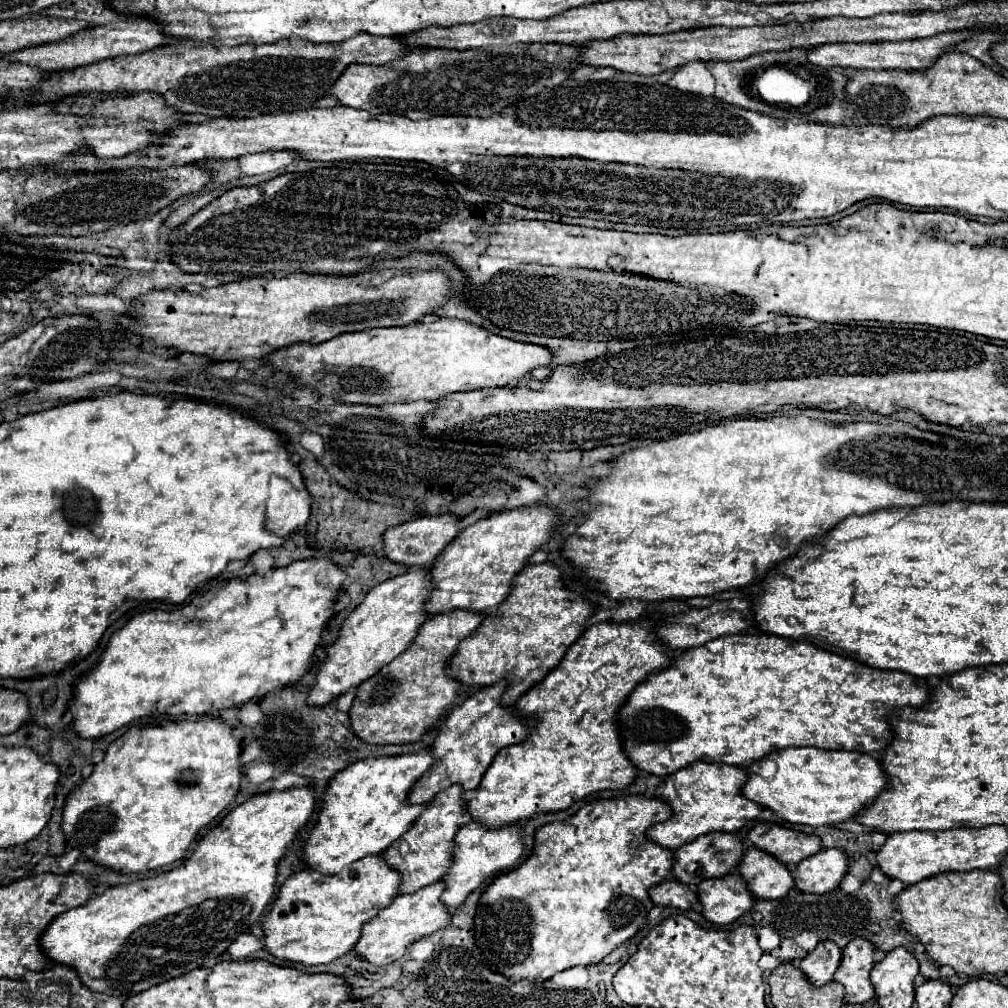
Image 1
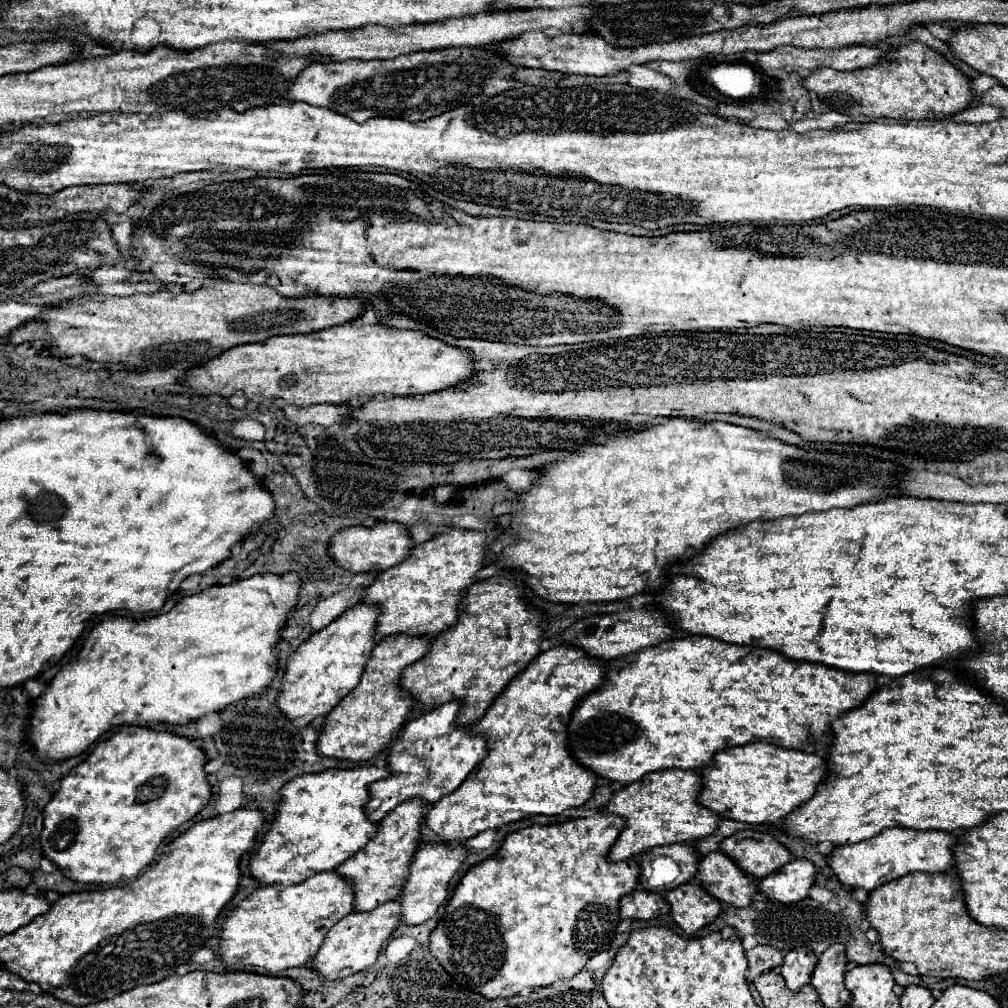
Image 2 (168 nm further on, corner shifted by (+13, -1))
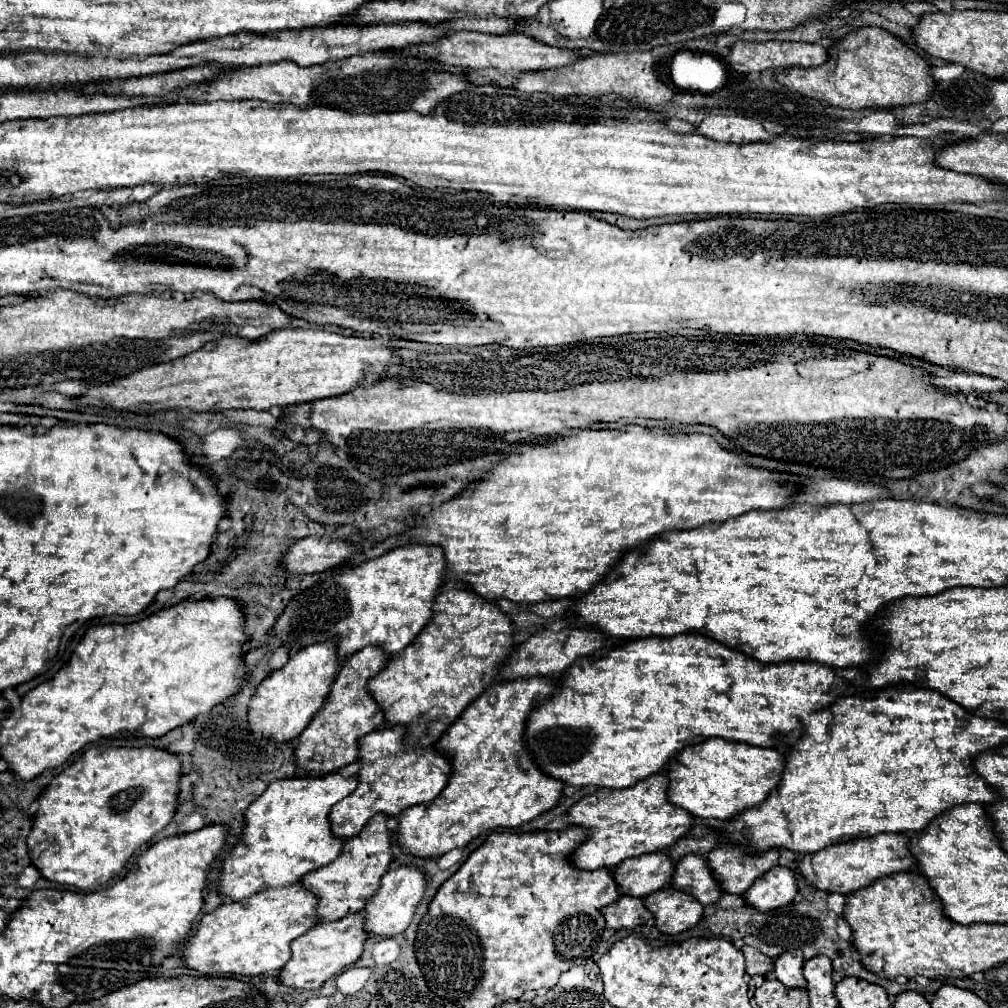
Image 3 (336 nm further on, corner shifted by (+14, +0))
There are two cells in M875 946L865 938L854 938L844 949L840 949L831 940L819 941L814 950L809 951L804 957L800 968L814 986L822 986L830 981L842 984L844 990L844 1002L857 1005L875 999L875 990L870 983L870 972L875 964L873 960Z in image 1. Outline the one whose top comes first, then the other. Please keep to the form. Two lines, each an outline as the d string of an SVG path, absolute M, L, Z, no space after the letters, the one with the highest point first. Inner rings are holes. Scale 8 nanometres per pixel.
M854 938L842 951L840 966L834 972L833 981L842 984L844 1002L857 1005L875 999L875 990L870 983L870 972L875 946L865 938Z
M831 940L819 941L814 950L809 951L804 957L800 968L814 986L822 986L833 981L834 972L842 959L842 951Z

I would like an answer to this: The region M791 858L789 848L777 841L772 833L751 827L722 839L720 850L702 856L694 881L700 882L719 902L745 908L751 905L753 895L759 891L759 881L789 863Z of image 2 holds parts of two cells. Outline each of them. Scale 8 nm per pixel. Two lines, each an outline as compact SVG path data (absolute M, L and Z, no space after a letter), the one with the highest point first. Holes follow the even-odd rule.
M751 827L721 840L720 850L726 853L745 873L756 879L768 877L793 858L789 848L770 832Z
M717 850L702 856L694 881L700 882L719 902L748 907L759 891L759 879L745 873L732 859Z

